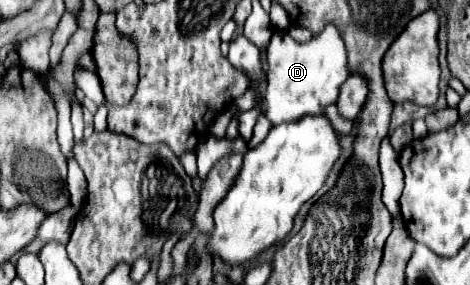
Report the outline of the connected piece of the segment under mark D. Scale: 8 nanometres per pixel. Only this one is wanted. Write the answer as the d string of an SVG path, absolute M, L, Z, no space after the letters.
M327 25L313 41L297 43L285 31L275 31L267 47L269 81L265 87L265 115L273 125L299 121L305 115L321 115L339 97L339 87L349 77L347 49L335 25Z

